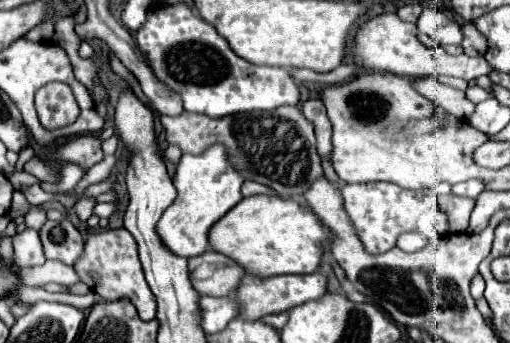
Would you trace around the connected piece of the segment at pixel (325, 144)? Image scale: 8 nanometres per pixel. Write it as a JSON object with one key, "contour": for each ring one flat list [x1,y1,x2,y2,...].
{"contour":[[310,98,308,102,304,102,302,112,304,112,306,120,310,120,314,124,314,128,316,128,320,158,330,160,330,154,332,154,332,142,330,142,332,126,330,126,330,120,328,120,328,116,324,112,324,102,320,98]]}

